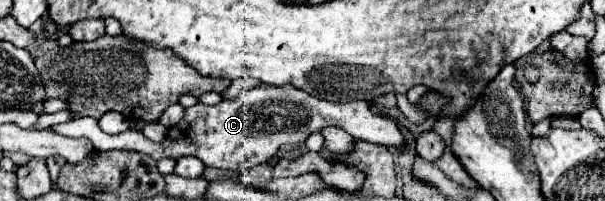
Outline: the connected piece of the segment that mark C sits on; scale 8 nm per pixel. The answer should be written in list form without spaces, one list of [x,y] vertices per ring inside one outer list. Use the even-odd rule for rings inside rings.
[[[259,85],[255,89],[243,91],[237,99],[223,99],[219,105],[213,105],[213,107],[197,103],[185,109],[183,119],[169,129],[165,141],[161,143],[153,143],[145,139],[145,135],[137,129],[127,129],[119,135],[107,135],[99,129],[93,117],[73,119],[73,121],[55,125],[51,129],[67,137],[87,137],[97,151],[129,149],[129,151],[145,153],[153,157],[155,161],[165,157],[179,159],[179,157],[193,155],[201,159],[205,167],[243,171],[243,169],[251,169],[255,165],[267,163],[275,155],[275,151],[279,151],[283,145],[295,147],[303,143],[311,133],[317,133],[329,125],[345,129],[349,135],[353,135],[359,141],[395,147],[397,151],[407,149],[407,143],[403,141],[403,135],[399,127],[395,125],[395,121],[385,115],[371,113],[369,103],[365,101],[331,103],[331,101],[317,99],[293,85],[283,85],[283,87]]]

